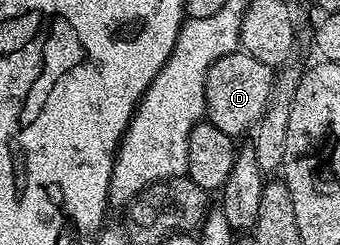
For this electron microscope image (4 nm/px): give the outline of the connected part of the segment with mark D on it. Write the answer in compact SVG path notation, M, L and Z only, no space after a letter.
M245 51L230 52L217 58L205 78L206 119L226 136L240 138L247 131L248 135L266 114L276 81L273 69L257 62L257 58Z

